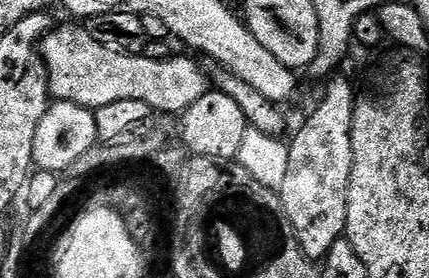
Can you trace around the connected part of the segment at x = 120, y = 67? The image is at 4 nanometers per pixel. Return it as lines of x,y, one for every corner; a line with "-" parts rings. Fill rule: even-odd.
81,25
77,27
54,26
45,36
40,48
41,57
45,60
45,68
49,74
49,94
54,100
62,103
74,103
80,107
96,109
103,105
111,105
111,101
134,99
143,101
154,112
183,113
188,107
195,105
195,101
199,101
199,97
203,97
211,87
200,62
196,63
193,59
177,59
177,57
151,61
144,55
124,55
99,45
99,41
95,41
95,37
91,37
91,33
87,33

